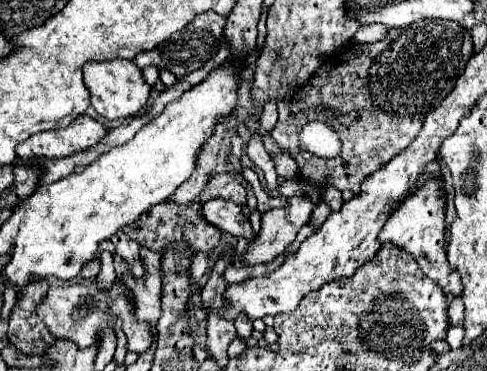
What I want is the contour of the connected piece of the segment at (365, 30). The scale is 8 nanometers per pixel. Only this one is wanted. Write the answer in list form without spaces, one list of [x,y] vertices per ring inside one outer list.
[[[379,23],[369,26],[360,26],[358,31],[350,41],[350,45],[352,46],[352,44],[373,43],[383,40],[387,37],[389,32],[389,29]]]

